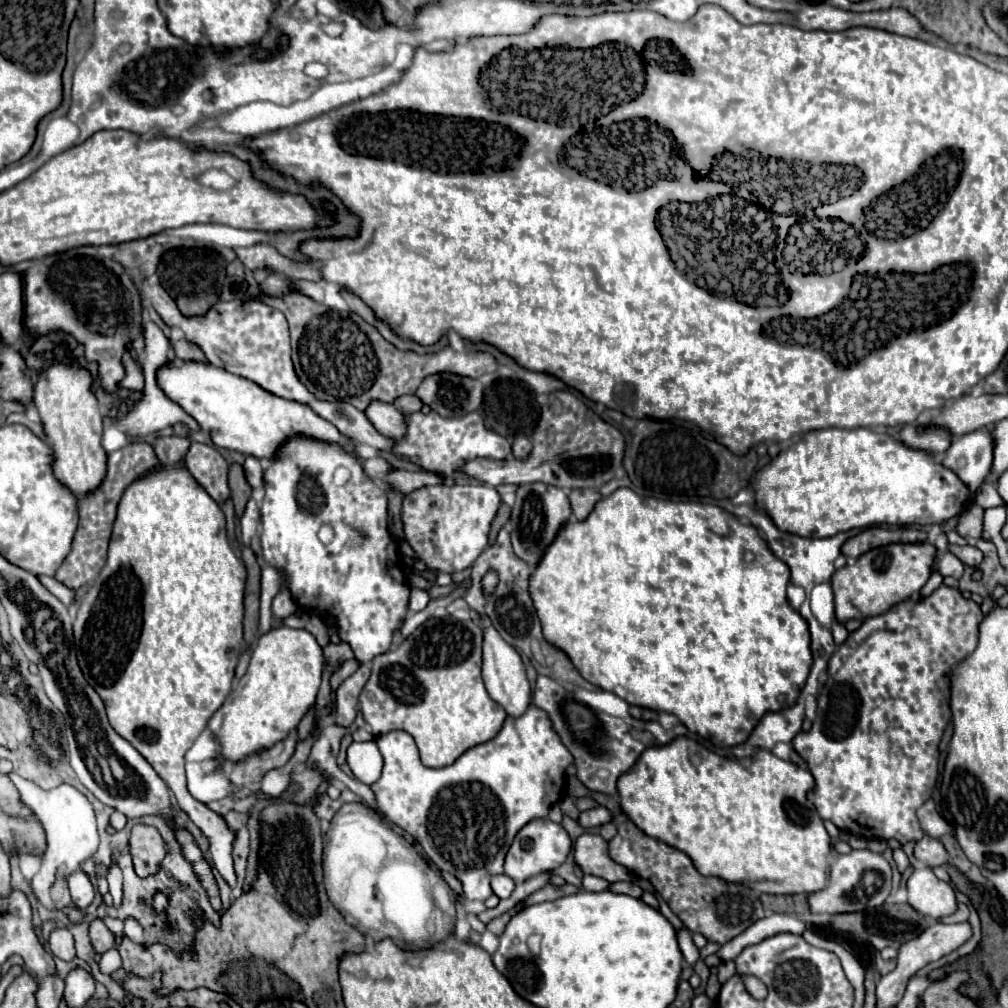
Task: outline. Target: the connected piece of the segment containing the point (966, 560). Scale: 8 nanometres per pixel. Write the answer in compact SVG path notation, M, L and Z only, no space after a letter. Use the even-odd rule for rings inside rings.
M952 545L950 551L964 563L964 565L970 565L970 567L978 567L980 561L982 561L982 553L972 547L972 545L966 545L966 547L958 547L958 545Z

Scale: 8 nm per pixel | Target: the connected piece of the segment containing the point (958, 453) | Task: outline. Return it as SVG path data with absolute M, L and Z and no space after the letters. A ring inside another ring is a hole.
M972 431L960 439L952 439L942 465L958 475L969 486L969 498L976 501L978 489L990 473L992 465L992 437L990 431Z

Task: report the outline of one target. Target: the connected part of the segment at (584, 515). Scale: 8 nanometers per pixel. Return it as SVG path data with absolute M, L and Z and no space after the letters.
M572 491L570 493L570 505L572 505L572 513L574 513L574 519L576 521L584 521L588 519L588 515L594 511L594 505L602 499L602 495L598 491Z

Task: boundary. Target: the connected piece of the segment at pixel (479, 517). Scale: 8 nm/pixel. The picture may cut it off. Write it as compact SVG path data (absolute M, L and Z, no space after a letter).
M434 485L416 489L402 503L406 541L430 569L448 573L462 571L488 547L490 523L500 503L498 491L488 485Z

